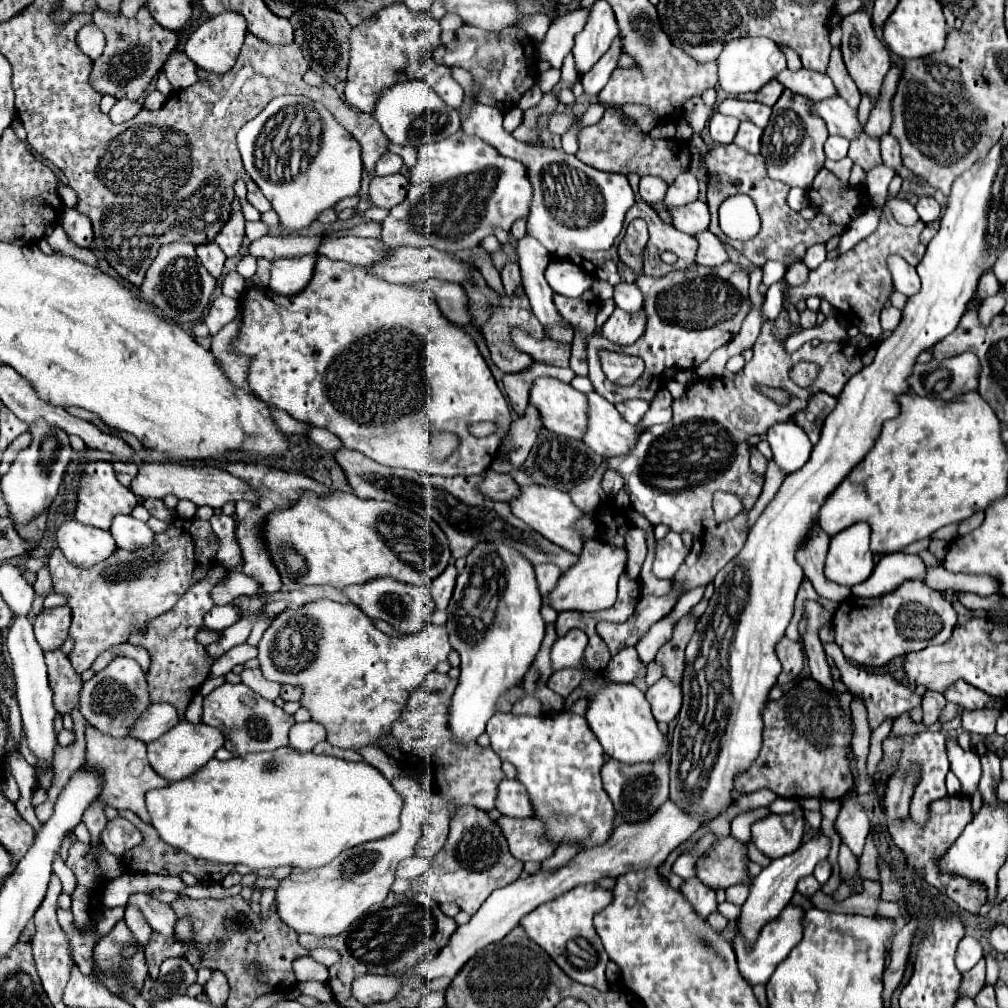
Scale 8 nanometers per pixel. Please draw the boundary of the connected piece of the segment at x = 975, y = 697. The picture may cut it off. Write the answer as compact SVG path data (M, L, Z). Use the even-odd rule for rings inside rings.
M958 681L954 687L950 687L944 693L946 699L954 699L958 705L962 705L966 711L974 711L974 709L984 709L990 703L990 695L986 695L984 691Z

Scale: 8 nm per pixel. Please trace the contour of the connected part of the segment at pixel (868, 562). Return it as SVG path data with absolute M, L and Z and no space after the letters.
M856 523L830 539L824 575L828 581L854 587L866 581L874 569L870 543L870 527Z

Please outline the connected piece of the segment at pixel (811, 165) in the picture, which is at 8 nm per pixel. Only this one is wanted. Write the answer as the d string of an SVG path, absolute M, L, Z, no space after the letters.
M784 89L776 105L772 107L772 117L762 135L762 155L766 159L770 179L784 181L790 187L808 189L816 173L824 167L824 141L828 139L826 123L818 115L812 115L812 101L800 93Z

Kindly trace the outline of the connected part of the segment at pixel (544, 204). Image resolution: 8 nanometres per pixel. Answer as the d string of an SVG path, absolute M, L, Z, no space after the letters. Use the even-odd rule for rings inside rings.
M474 85L468 93L472 99L472 113L462 123L462 129L468 135L478 135L488 145L496 147L500 155L522 161L526 165L534 187L534 199L530 217L526 221L526 233L538 239L554 257L566 257L572 249L610 249L614 239L622 231L626 211L634 205L634 193L626 175L602 173L598 169L592 169L586 163L582 163L576 155L568 155L562 149L516 141L502 127L502 111L476 101L476 87L478 85Z

